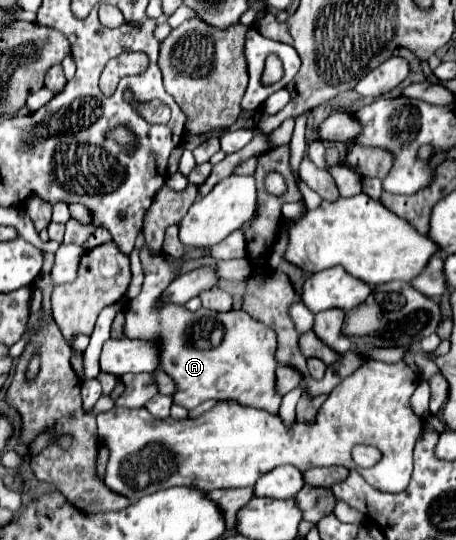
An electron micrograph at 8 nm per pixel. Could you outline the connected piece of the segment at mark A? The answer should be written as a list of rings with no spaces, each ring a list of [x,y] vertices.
[[[142,232],[136,238],[135,248],[140,249],[146,277],[140,295],[128,301],[124,309],[124,335],[130,339],[162,339],[160,369],[178,383],[178,391],[172,397],[174,403],[194,409],[208,399],[236,399],[242,405],[278,413],[282,397],[276,391],[278,363],[274,329],[260,323],[258,319],[252,319],[252,315],[246,311],[232,309],[228,313],[214,313],[208,309],[198,309],[196,313],[190,313],[178,305],[154,309],[156,299],[174,279],[174,267],[168,265],[162,255],[148,253]]]

